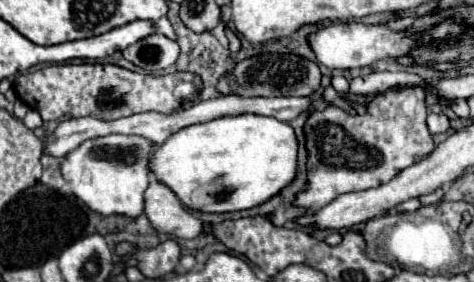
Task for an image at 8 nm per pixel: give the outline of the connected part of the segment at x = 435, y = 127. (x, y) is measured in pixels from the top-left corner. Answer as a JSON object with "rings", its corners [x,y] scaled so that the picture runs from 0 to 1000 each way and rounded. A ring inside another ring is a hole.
{"rings":[[[930,401],[930,408],[905,408],[901,415],[901,450],[905,450],[905,472],[909,479],[922,479],[922,472],[935,472],[947,457],[947,422]]]}

